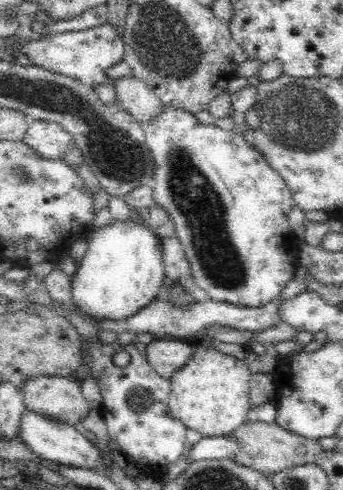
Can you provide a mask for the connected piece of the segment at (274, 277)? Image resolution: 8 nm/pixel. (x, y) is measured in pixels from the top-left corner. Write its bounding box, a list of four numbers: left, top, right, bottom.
[143,106,301,308]

